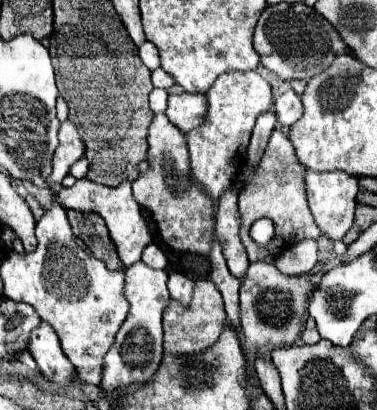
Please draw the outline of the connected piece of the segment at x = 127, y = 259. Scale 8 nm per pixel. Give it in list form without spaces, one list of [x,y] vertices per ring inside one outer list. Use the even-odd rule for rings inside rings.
[[[87,178],[77,180],[71,188],[61,188],[55,192],[55,200],[65,208],[65,210],[79,210],[79,212],[95,212],[99,214],[109,228],[109,234],[117,246],[119,258],[125,266],[131,266],[133,262],[141,260],[141,252],[147,244],[151,244],[151,234],[147,230],[145,218],[141,214],[141,206],[131,194],[131,182],[121,182],[117,188],[109,188],[103,184],[95,184]]]

